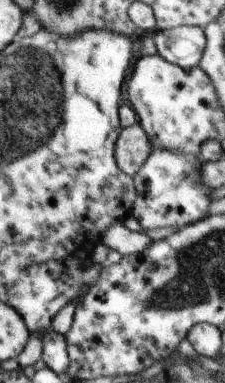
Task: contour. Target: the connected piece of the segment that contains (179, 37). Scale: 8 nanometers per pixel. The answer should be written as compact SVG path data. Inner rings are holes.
M185 25L169 30L156 30L154 42L158 54L167 62L190 69L199 64L206 38L201 27Z

